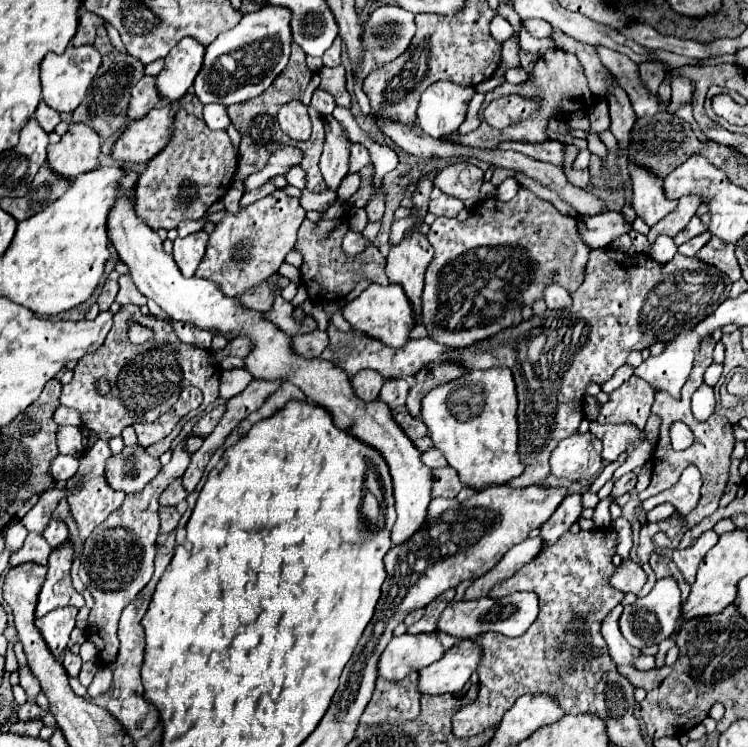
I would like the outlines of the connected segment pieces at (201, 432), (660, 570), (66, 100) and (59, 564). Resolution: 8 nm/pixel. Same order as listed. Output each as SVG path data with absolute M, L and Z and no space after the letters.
M216 406L216 408L212 408L208 414L204 414L204 416L198 420L198 424L194 426L194 434L196 434L196 436L208 436L208 434L216 428L216 424L218 424L220 418L224 416L224 412L226 412L226 406Z
M652 552L652 556L650 556L650 566L652 566L652 570L654 570L654 574L656 574L658 578L672 576L672 578L678 582L680 590L682 590L682 600L688 598L688 594L690 594L690 586L684 582L680 570L668 556L662 556L662 554L658 554L658 552Z
M90 44L70 46L64 54L54 54L54 52L46 54L46 58L42 60L42 66L40 66L44 102L58 112L76 110L76 106L84 100L86 90L88 90L90 82L94 80L100 64L102 64L102 54Z
M66 540L62 546L52 550L48 560L46 582L38 596L38 606L36 606L38 618L60 606L76 606L76 608L84 606L84 598L74 590L70 580L72 560L74 560L72 540Z

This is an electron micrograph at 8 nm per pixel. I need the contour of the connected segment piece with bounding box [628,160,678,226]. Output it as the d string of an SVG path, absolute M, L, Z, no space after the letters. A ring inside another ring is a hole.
M628 162L632 186L634 186L634 200L632 206L636 214L648 224L654 226L658 220L662 220L668 212L676 208L676 200L668 200L662 188L664 178L652 172L646 166L640 166L636 162Z

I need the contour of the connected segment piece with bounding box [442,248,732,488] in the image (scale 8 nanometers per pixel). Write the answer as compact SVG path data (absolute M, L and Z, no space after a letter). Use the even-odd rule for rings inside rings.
M612 248L592 250L592 258L588 260L588 270L584 284L580 290L572 294L572 308L570 310L556 310L546 312L542 318L532 318L522 322L520 326L510 326L500 334L478 342L476 346L446 352L442 358L456 358L466 366L466 372L478 368L496 368L506 366L514 374L518 402L520 402L520 442L518 452L524 464L524 472L518 478L512 478L508 486L512 488L526 488L526 486L546 486L546 478L550 474L548 458L550 452L562 442L566 436L574 434L584 418L584 396L590 384L604 384L612 378L612 374L626 362L632 350L644 350L654 342L670 342L680 330L688 330L696 326L696 322L704 320L712 310L720 306L730 296L732 280L716 266L700 262L698 258L688 258L684 254L676 254L670 262L658 264L648 254L628 254ZM536 328L544 332L544 342L530 344L528 354L520 360L520 338L536 336Z

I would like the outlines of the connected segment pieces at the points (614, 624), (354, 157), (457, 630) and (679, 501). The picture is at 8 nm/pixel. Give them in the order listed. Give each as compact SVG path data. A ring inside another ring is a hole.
M616 606L608 614L608 618L604 618L602 634L604 634L604 640L606 640L608 650L612 654L612 660L616 664L632 664L636 658L642 656L642 652L636 650L634 646L628 646L628 642L624 642L624 636L620 634L620 628L618 628L620 614L622 614L622 606Z
M354 144L350 152L352 152L350 154L350 168L362 168L362 166L368 166L370 164L368 150L362 144Z
M460 586L456 594L458 596L450 602L450 606L442 612L438 620L438 630L452 634L456 638L474 638L484 632L500 632L504 636L522 636L538 616L538 596L534 592L514 592L504 598L484 596L472 602L466 602L460 598Z
M688 466L681 474L676 486L648 498L642 502L642 508L650 512L662 502L674 504L682 514L690 514L692 508L696 508L700 500L700 472L696 466Z

